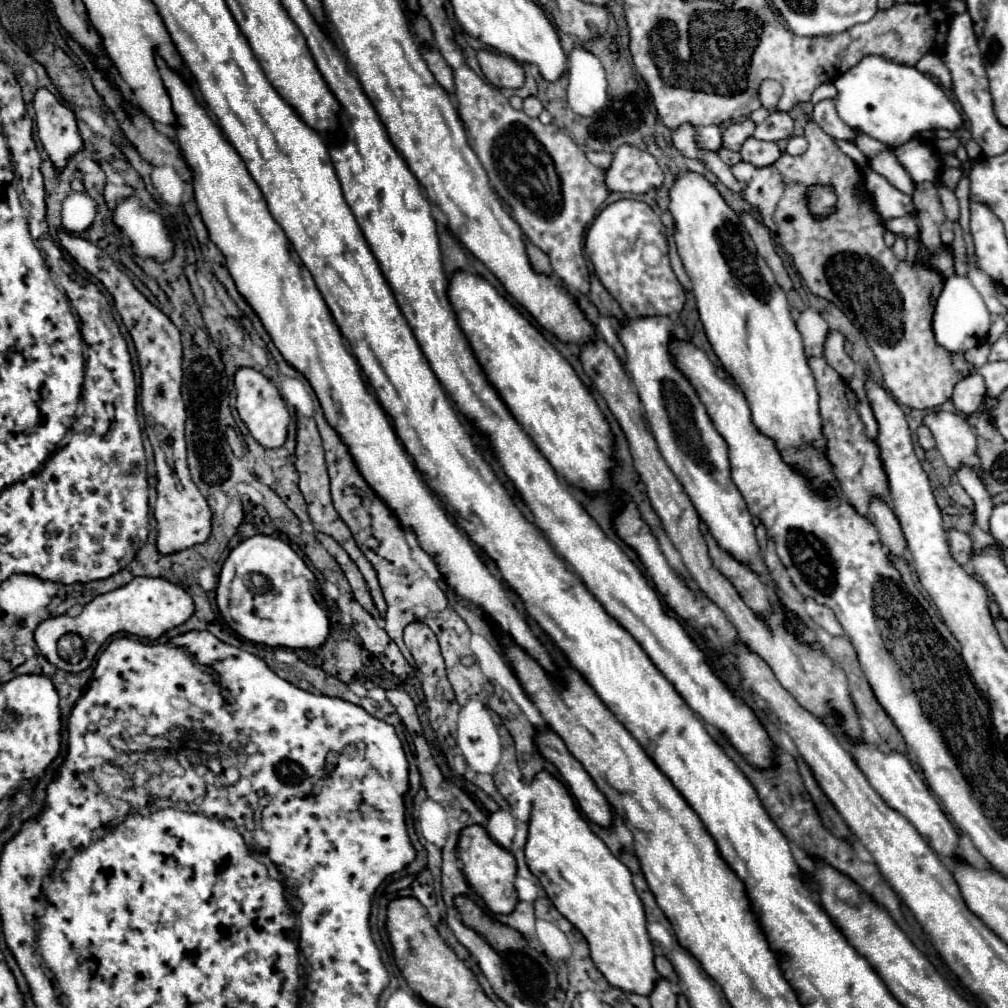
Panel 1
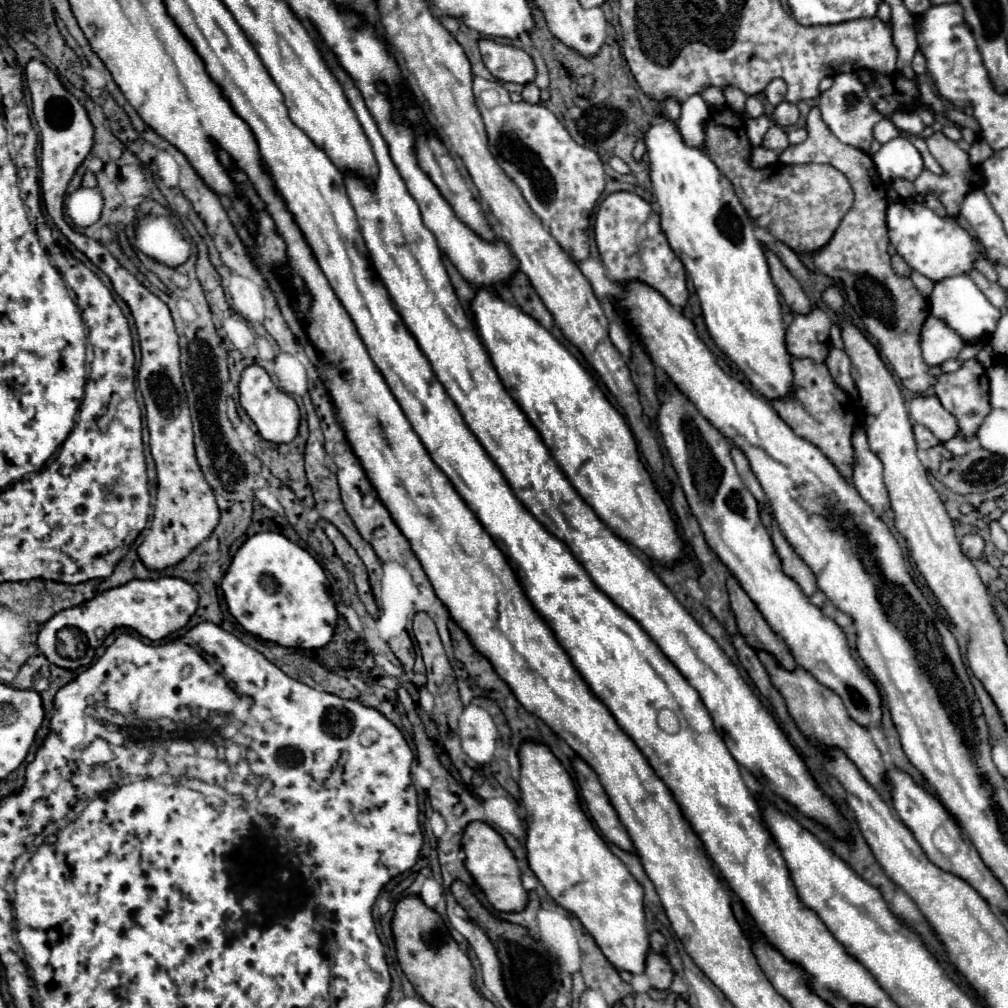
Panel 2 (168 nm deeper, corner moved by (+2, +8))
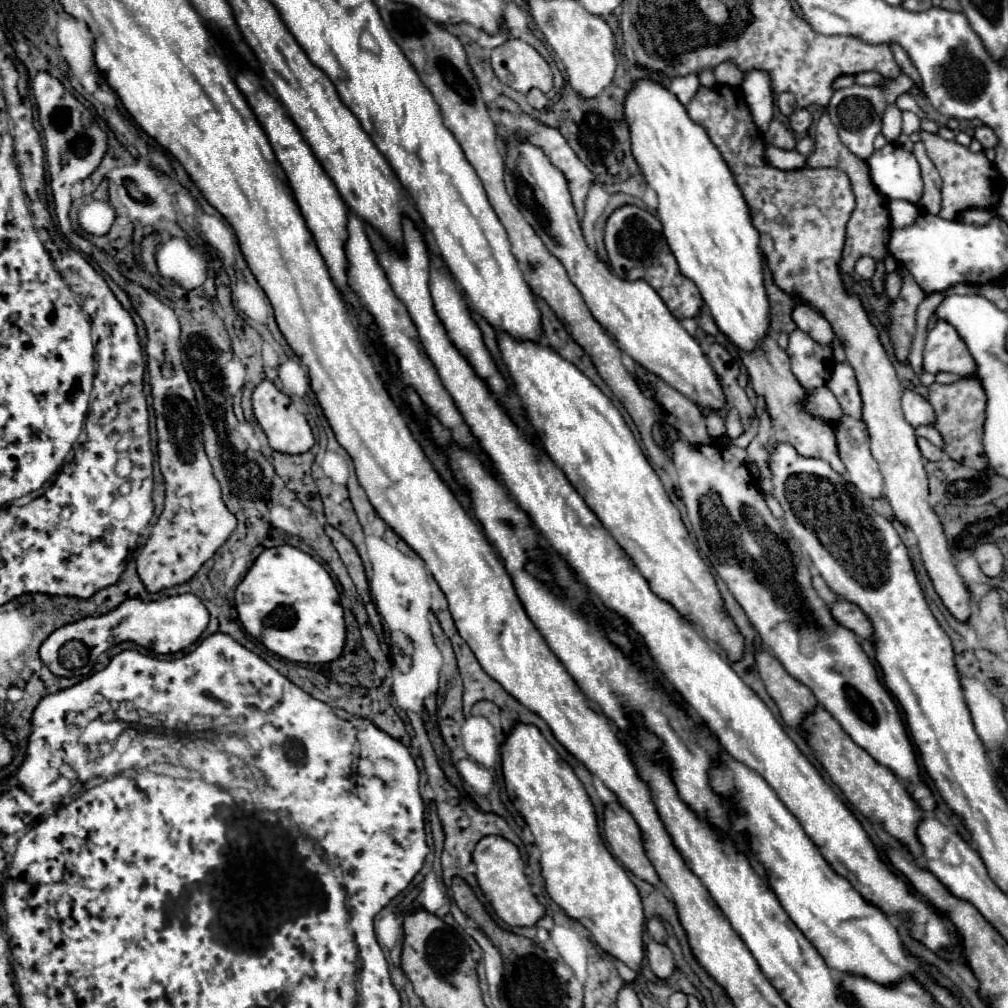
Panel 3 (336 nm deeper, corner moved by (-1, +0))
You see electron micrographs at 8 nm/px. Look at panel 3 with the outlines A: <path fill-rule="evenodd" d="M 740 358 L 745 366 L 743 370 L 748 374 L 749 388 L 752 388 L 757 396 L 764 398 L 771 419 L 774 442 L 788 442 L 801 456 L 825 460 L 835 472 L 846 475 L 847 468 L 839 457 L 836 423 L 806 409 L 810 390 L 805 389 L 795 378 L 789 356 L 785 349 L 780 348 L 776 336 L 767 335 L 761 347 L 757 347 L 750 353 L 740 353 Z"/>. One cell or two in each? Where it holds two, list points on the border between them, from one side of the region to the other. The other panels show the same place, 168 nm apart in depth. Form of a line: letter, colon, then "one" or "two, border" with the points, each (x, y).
A: one

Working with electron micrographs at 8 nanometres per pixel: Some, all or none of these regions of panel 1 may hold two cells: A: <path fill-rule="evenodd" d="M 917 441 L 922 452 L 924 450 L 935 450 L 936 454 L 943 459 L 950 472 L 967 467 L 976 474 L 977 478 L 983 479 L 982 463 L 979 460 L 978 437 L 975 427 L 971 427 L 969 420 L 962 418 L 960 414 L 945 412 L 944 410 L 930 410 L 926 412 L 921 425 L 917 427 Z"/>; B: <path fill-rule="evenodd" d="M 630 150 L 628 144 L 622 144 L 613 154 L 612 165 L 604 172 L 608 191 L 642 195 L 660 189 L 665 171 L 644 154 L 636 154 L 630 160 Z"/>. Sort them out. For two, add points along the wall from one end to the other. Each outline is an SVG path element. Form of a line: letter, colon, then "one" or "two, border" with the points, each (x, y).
A: two, border (922, 421), (932, 435), (934, 449)
B: one

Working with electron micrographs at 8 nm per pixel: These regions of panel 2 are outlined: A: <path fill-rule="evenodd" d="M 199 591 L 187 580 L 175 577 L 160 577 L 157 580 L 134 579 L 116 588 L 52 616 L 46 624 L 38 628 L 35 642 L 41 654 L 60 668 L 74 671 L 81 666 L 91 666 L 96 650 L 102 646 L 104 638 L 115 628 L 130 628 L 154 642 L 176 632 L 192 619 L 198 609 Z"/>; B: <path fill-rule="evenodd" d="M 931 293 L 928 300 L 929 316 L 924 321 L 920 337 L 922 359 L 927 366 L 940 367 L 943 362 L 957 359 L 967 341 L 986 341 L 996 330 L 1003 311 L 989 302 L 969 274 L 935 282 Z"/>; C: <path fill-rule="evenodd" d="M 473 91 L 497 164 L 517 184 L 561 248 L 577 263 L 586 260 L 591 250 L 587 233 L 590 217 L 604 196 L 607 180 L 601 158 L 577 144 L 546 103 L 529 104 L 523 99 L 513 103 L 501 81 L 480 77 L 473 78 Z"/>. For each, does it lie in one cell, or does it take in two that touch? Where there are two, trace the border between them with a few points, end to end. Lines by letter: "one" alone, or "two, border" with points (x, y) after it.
A: one
B: two, border (929, 313), (942, 319), (966, 341)
C: one

